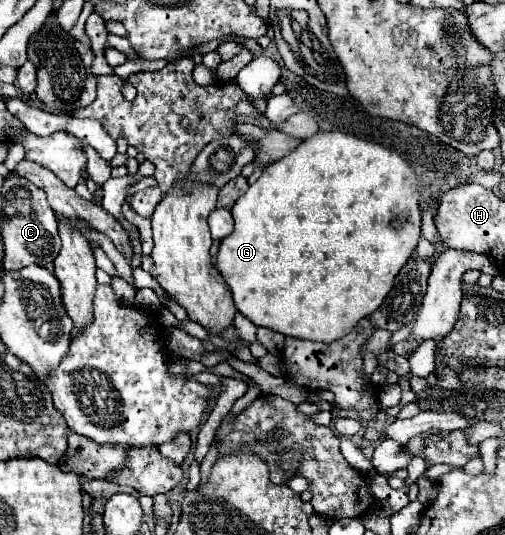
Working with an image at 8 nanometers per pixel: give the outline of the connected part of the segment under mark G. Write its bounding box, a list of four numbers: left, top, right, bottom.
[214,130,426,344]

